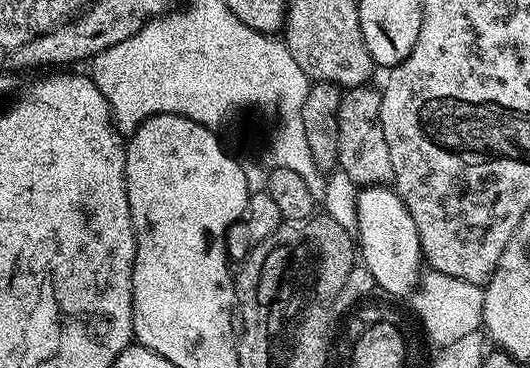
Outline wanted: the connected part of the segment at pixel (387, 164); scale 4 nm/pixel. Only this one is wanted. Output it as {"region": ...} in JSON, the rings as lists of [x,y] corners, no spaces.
{"region":[[[367,82],[355,88],[345,89],[342,101],[338,107],[338,162],[337,167],[348,174],[351,185],[354,186],[386,186],[394,179],[392,157],[388,155],[388,142],[384,142],[384,130],[380,126],[381,91],[373,88],[373,83]]]}

